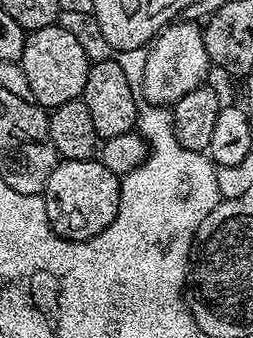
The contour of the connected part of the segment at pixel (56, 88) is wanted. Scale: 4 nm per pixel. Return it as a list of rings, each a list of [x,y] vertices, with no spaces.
[[[60,24],[45,26],[45,30],[26,33],[27,41],[23,47],[21,61],[25,78],[29,78],[29,87],[33,90],[33,101],[44,110],[61,106],[65,102],[80,99],[85,90],[85,78],[89,67],[88,49],[69,30]]]

